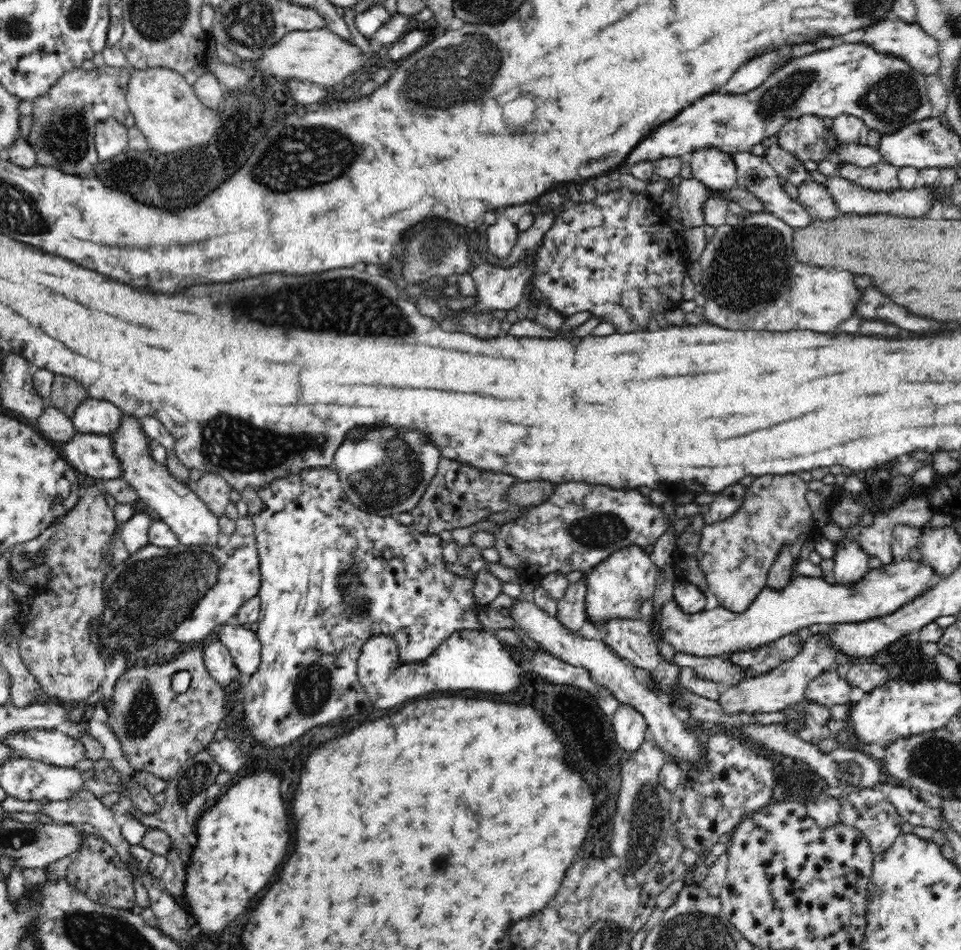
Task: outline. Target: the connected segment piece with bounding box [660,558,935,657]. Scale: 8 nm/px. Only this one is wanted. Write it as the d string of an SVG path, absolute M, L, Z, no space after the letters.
M908 558L877 569L871 568L853 583L830 583L822 576L802 575L781 589L763 586L750 606L740 613L727 610L726 606L718 606L714 610L686 614L674 601L670 601L661 611L661 624L665 629L665 638L674 650L703 657L720 656L770 644L812 624L856 623L893 614L928 590L926 584L932 574L935 572L927 562Z

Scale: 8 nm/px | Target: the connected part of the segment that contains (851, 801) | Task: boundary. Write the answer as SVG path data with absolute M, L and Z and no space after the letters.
M868 787L850 794L844 794L838 800L843 807L839 821L854 826L860 834L864 834L876 855L887 852L903 834L902 826L904 826L905 822L899 816L897 808L888 801L888 797L884 795L882 790L872 791Z

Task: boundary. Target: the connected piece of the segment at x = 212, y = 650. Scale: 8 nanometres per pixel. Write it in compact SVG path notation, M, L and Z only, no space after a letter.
M212 638L202 646L202 651L205 667L216 682L225 686L231 680L234 680L234 678L241 678L230 650L226 648L226 645L222 641Z

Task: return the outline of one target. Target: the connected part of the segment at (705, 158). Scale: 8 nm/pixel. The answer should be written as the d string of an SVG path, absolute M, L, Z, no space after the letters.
M716 146L702 147L691 153L690 166L693 177L710 190L730 192L730 189L739 187L732 155Z

